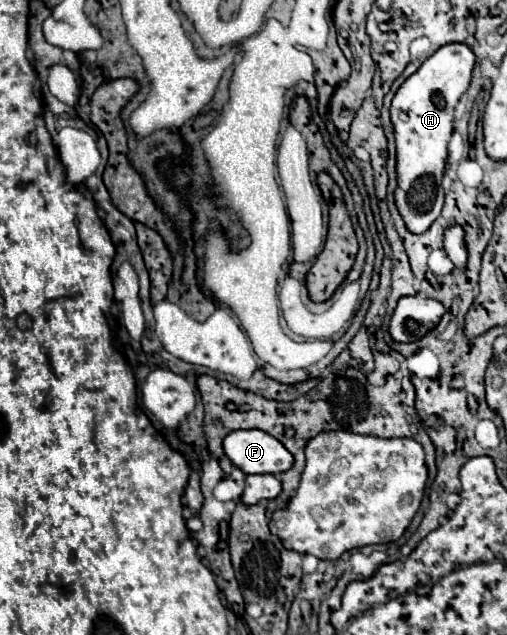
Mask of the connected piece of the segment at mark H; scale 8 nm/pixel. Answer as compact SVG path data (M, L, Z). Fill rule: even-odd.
M450 42L438 48L430 58L426 58L422 66L410 78L404 80L404 84L392 98L390 116L398 150L398 188L394 198L408 230L414 234L426 232L440 216L444 202L442 174L448 158L448 140L452 134L454 108L460 96L470 86L474 64L476 56L466 44ZM398 112L400 116L404 114L406 120L398 118Z

